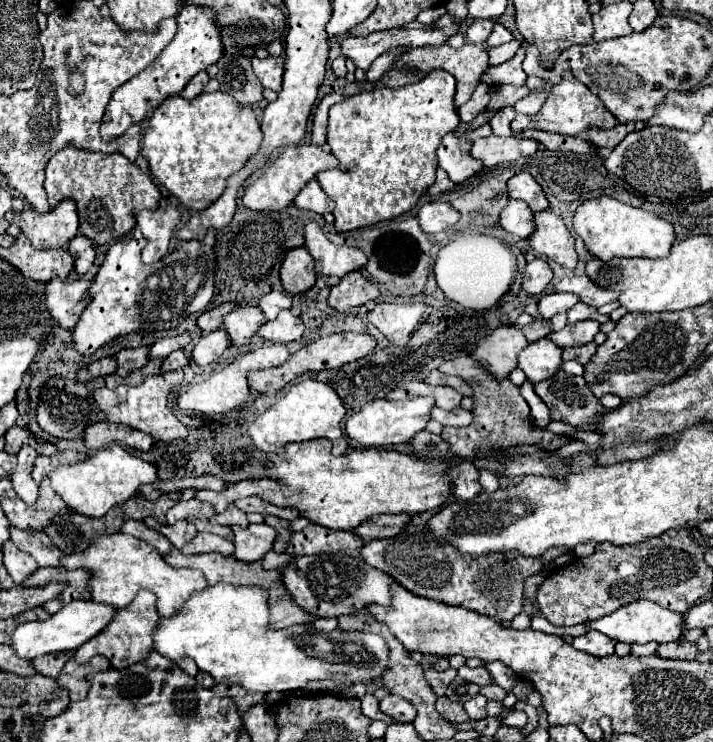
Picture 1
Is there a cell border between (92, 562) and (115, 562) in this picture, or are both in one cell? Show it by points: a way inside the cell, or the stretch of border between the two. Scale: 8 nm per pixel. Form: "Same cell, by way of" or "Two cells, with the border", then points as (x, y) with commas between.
Same cell, by way of (103, 567)

